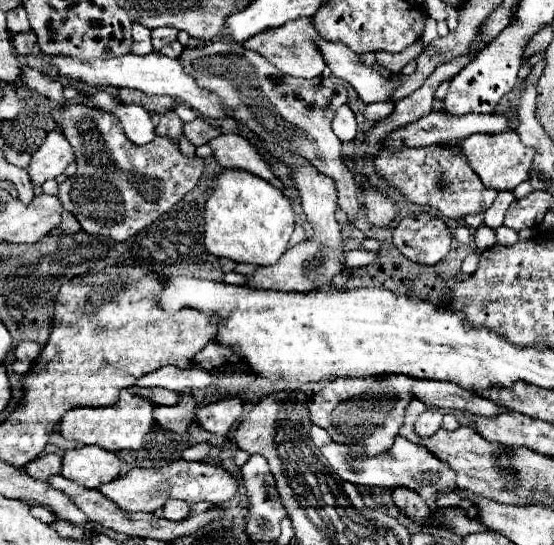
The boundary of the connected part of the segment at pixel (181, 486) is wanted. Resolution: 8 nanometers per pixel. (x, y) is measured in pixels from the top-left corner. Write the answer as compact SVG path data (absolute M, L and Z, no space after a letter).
M175 460L163 468L133 468L125 476L119 476L117 480L97 486L97 490L125 512L155 512L169 498L179 498L185 502L211 502L211 504L227 502L237 496L239 480L235 480L221 466Z

